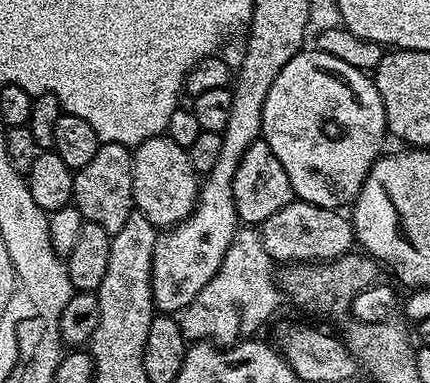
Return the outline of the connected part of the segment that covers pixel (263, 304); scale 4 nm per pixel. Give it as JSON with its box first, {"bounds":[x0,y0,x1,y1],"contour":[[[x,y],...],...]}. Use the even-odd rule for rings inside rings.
{"bounds":[180,226,283,346],"contour":[[[245,226],[233,236],[215,278],[211,278],[180,313],[181,329],[189,342],[212,342],[217,346],[235,344],[238,340],[256,337],[260,333],[257,331],[276,314],[280,300],[283,296],[275,279],[275,261],[263,250],[260,231]]]}

